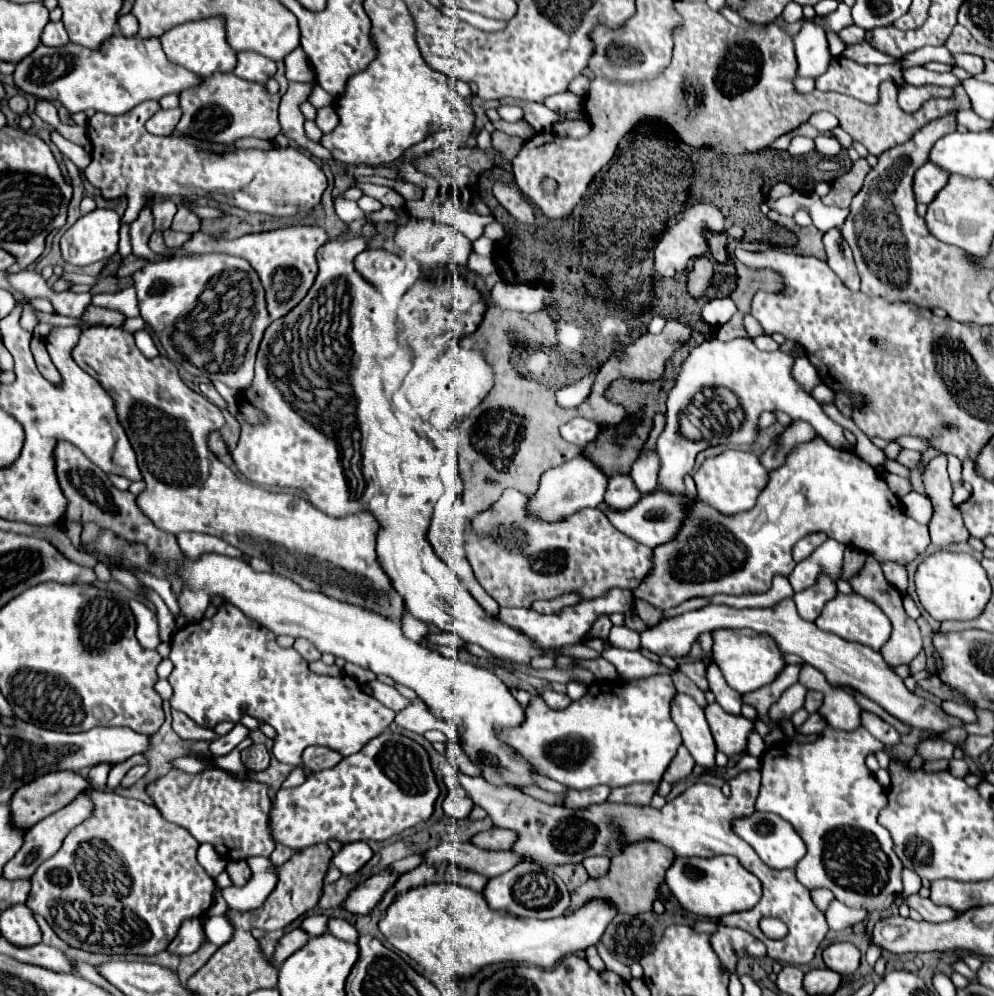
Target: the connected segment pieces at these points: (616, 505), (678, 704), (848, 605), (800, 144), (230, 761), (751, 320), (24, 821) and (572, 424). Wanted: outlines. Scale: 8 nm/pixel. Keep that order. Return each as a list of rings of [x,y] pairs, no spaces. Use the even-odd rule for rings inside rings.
[[[613,475],[609,479],[605,491],[605,503],[615,511],[627,511],[629,507],[637,505],[641,493],[633,487],[633,481],[627,475]]]
[[[675,695],[671,703],[671,717],[683,735],[683,745],[693,755],[695,763],[709,769],[715,767],[715,739],[705,721],[703,709],[689,695]]]
[[[839,593],[835,599],[831,599],[825,605],[823,613],[815,619],[815,625],[819,629],[835,633],[843,639],[849,639],[849,641],[855,641],[855,643],[861,643],[861,645],[869,645],[875,651],[881,651],[881,647],[885,645],[885,641],[891,635],[891,623],[883,615],[883,611],[875,603],[871,603],[869,599],[865,599],[857,593],[849,593],[849,595]]]
[[[793,137],[787,151],[789,151],[791,155],[803,155],[803,153],[809,153],[811,149],[815,149],[813,139],[809,139],[809,137]]]
[[[245,739],[245,741],[233,749],[231,753],[222,757],[213,758],[213,764],[218,768],[222,768],[233,773],[246,771],[247,768],[241,761],[240,753],[243,749],[249,747],[249,745],[251,745],[251,739]]]
[[[746,314],[743,322],[746,332],[752,339],[765,334],[759,322],[751,314]]]
[[[57,771],[57,773],[49,773],[43,775],[41,779],[35,779],[33,783],[27,783],[25,787],[17,789],[9,801],[9,809],[11,809],[11,823],[13,827],[19,829],[31,829],[35,823],[39,823],[43,817],[59,811],[61,807],[65,807],[67,803],[71,803],[81,791],[85,791],[89,787],[87,779],[83,779],[81,775],[73,773],[73,771]]]
[[[573,419],[567,425],[563,425],[561,435],[569,443],[575,443],[577,447],[585,447],[587,443],[595,441],[595,437],[599,435],[599,425],[587,419]]]

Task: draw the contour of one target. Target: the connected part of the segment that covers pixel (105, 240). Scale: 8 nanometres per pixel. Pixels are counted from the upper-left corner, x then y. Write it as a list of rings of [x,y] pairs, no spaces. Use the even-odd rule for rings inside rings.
[[[95,209],[79,217],[77,223],[69,227],[61,237],[63,259],[73,265],[91,265],[95,261],[107,261],[117,251],[119,227],[121,227],[121,217],[113,209]]]

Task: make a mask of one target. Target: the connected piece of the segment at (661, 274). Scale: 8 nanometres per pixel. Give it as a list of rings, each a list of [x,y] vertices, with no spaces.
[[[693,205],[685,217],[675,225],[666,230],[659,238],[654,247],[654,270],[655,278],[659,281],[673,279],[678,272],[684,271],[687,267],[687,261],[693,257],[701,257],[709,253],[707,237],[705,233],[721,233],[725,227],[725,217],[721,211],[713,205]]]

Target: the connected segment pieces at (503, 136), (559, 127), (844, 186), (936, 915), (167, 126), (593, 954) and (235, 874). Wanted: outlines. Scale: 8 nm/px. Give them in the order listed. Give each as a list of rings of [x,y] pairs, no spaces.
[[[495,131],[491,135],[491,141],[493,141],[493,147],[501,151],[503,157],[507,159],[513,159],[517,155],[517,151],[523,147],[525,139],[521,137],[513,137],[513,135],[507,135],[507,133],[501,133],[501,131]]]
[[[575,112],[572,113],[572,120],[554,123],[553,132],[559,137],[578,138],[589,133],[589,123],[585,120],[577,120]]]
[[[859,159],[853,163],[851,171],[837,177],[833,183],[831,183],[831,191],[823,197],[823,203],[825,205],[835,205],[835,207],[841,207],[841,209],[847,209],[853,195],[861,189],[861,183],[865,179],[865,175],[869,173],[869,163],[865,159]]]
[[[911,895],[905,899],[905,903],[913,909],[917,909],[921,913],[921,917],[929,923],[943,923],[943,921],[953,921],[957,917],[957,913],[949,907],[939,907],[933,905],[929,899],[921,899],[919,895]]]
[[[167,109],[167,111],[157,111],[147,123],[147,131],[153,135],[171,135],[173,127],[177,125],[177,119],[181,117],[181,109]]]
[[[590,946],[589,948],[587,948],[586,959],[593,969],[597,971],[604,971],[606,969],[605,964],[600,958],[595,946]]]
[[[233,861],[233,863],[227,863],[227,875],[229,875],[229,879],[233,881],[233,885],[237,885],[237,887],[241,887],[241,885],[245,885],[247,881],[249,881],[249,877],[251,877],[251,869],[249,869],[249,865],[247,865],[247,861]]]

